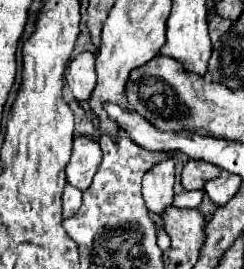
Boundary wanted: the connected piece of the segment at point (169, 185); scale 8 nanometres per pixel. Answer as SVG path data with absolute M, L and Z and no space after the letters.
M163 160L155 164L151 170L147 170L147 174L143 176L143 200L151 212L161 214L167 206L171 206L173 182L175 182L173 160Z

